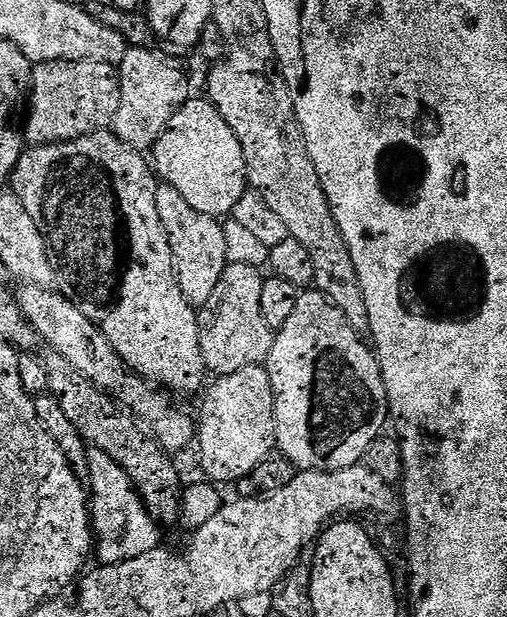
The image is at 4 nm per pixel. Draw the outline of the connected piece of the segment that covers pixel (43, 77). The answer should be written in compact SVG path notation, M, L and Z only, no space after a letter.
M45 61L32 70L32 87L28 126L22 133L29 146L56 145L60 141L73 141L91 133L99 133L111 126L120 106L120 74L117 66L93 61Z

